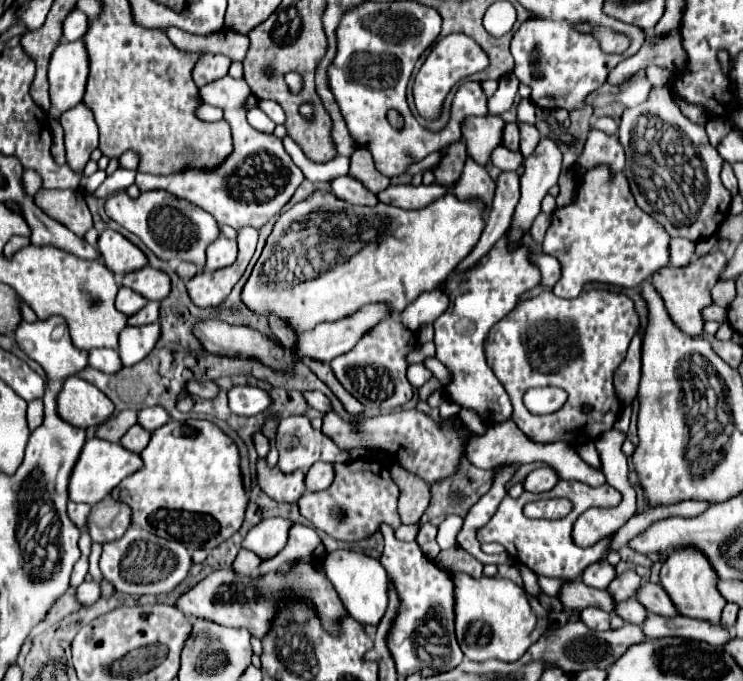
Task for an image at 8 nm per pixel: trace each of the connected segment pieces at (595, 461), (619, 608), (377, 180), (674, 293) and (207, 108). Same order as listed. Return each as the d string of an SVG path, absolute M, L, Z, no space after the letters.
M583 443L583 445L579 445L579 447L577 447L577 453L581 455L581 459L583 459L585 463L589 463L591 467L597 467L597 469L599 469L599 455L597 455L593 443Z
M627 599L623 603L615 603L615 611L613 613L619 615L621 619L625 619L625 621L637 623L637 625L641 625L645 621L645 615L647 615L647 611L635 599Z
M357 149L351 155L351 165L349 165L350 176L359 180L371 193L377 195L379 191L389 187L389 179L381 175L375 167L373 167L373 159L371 153L365 149Z
M713 251L701 259L693 259L689 265L685 267L661 267L653 277L653 285L659 291L659 295L665 301L665 309L671 317L671 321L687 335L691 337L701 337L703 335L703 309L709 307L713 303L711 299L711 289L713 285L721 279L723 267L727 267L727 255L723 255L723 251Z
M202 104L196 110L196 115L204 121L215 122L223 118L223 111L218 107Z

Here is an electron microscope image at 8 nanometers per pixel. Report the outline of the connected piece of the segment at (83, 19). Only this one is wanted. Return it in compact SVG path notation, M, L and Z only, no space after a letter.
M71 11L71 15L67 15L67 19L63 21L63 39L67 41L77 41L85 35L87 31L87 15L81 11Z

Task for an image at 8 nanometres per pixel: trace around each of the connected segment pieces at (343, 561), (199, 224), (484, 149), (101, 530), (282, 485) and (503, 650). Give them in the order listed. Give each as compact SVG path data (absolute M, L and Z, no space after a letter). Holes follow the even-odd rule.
M337 549L337 551L331 551L325 555L323 569L325 569L327 579L335 587L345 611L355 621L369 623L369 625L377 625L381 621L381 617L387 611L387 603L389 603L389 577L377 559L373 559L365 553Z
M161 189L145 191L137 199L131 199L125 191L119 191L107 199L105 211L111 219L115 219L117 223L125 225L125 229L135 233L159 259L187 261L195 263L201 269L205 267L207 261L205 257L207 247L221 235L219 223L215 221L213 215Z
M497 115L487 117L467 117L463 121L461 137L467 145L469 155L485 165L489 161L489 155L495 147L501 145L501 131L503 131L503 119Z
M105 497L101 503L93 505L85 525L87 533L91 535L91 541L107 543L119 539L129 527L129 515L129 507L125 503L113 501L111 497Z
M257 459L257 485L265 495L279 503L295 503L305 485L303 471L293 471L291 475L279 471L279 467L269 467L265 459Z
M455 573L455 633L463 655L471 661L517 661L538 640L537 617L529 605L525 589L503 577L471 579L465 573ZM479 623L479 629L471 631Z

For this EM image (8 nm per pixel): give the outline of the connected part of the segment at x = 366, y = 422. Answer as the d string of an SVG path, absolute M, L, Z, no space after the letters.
M411 409L411 411L391 413L391 415L365 417L353 429L351 421L339 419L333 411L329 411L323 417L323 433L329 435L341 449L351 449L351 447L381 449L381 445L385 445L385 449L397 453L399 463L407 471L415 471L423 481L435 483L437 479L451 475L459 463L459 457L463 455L463 441L453 431L455 419L457 417L449 417L445 423L435 423L429 415Z

